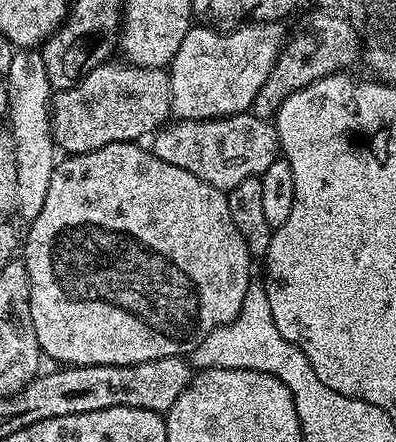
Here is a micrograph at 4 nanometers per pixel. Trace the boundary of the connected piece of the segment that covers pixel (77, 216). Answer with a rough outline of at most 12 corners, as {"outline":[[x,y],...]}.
{"outline":[[137,142],[28,225],[58,365],[188,357],[237,317],[228,195]]}

